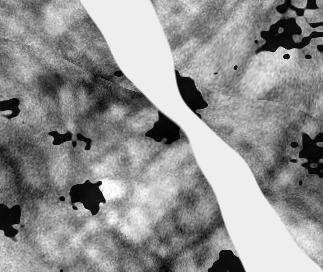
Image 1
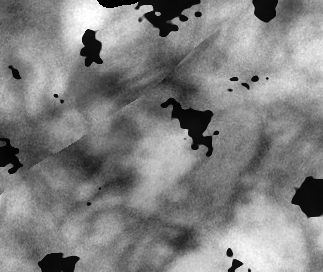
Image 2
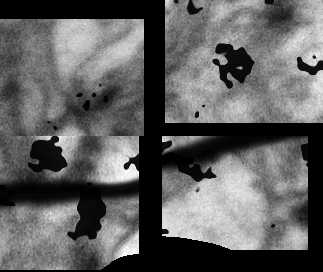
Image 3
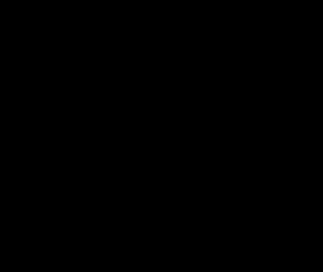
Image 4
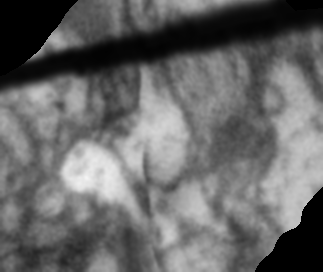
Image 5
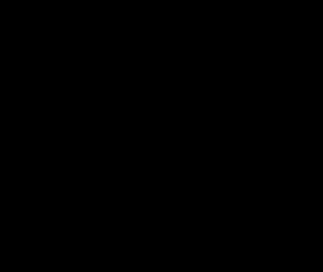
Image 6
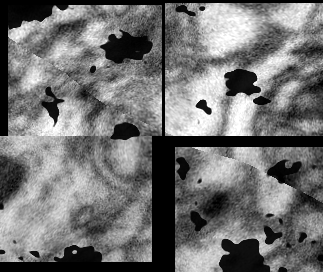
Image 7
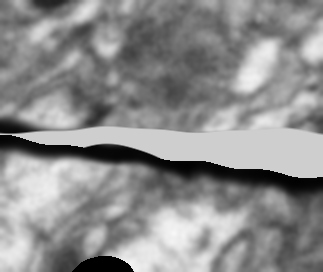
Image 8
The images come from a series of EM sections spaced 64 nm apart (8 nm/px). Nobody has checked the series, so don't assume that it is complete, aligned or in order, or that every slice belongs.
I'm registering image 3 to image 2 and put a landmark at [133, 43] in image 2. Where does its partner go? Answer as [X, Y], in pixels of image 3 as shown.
[124, 64]

